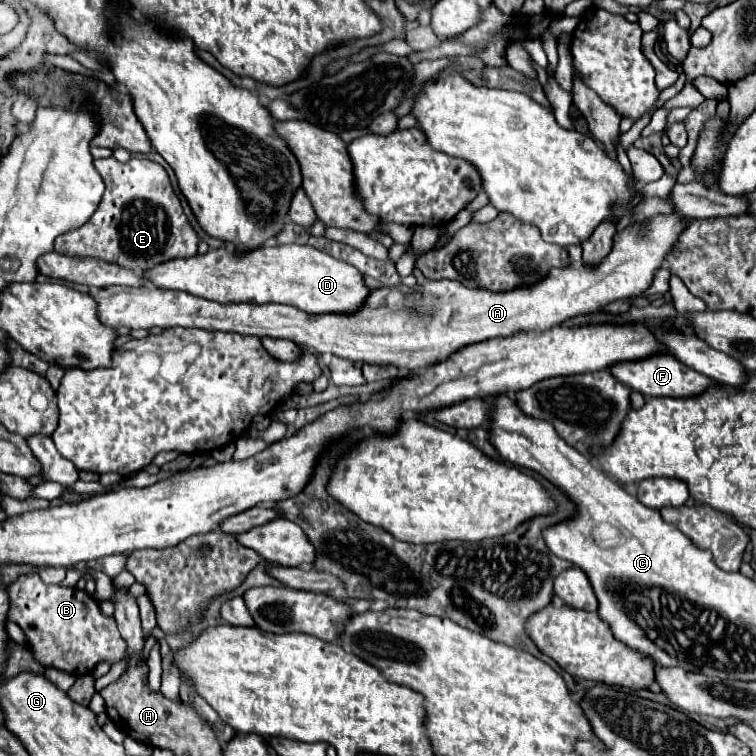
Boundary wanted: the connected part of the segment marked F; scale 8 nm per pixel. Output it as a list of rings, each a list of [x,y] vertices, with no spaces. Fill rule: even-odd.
[[[657,353],[647,359],[627,361],[627,363],[615,363],[615,367],[609,369],[615,379],[619,379],[623,385],[627,385],[633,391],[639,391],[647,397],[689,397],[699,395],[707,389],[707,385],[713,385],[715,381],[709,377],[703,377],[701,373],[689,369],[679,359],[675,359],[671,353]]]

